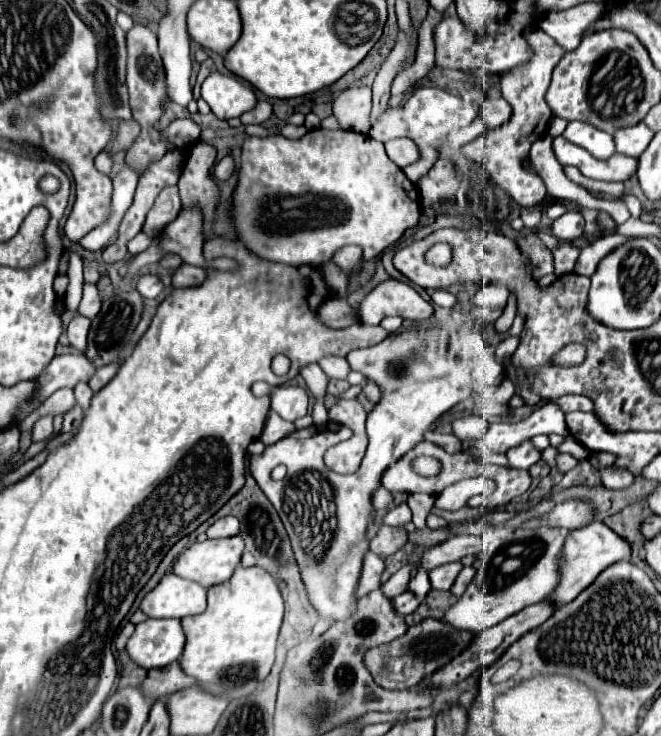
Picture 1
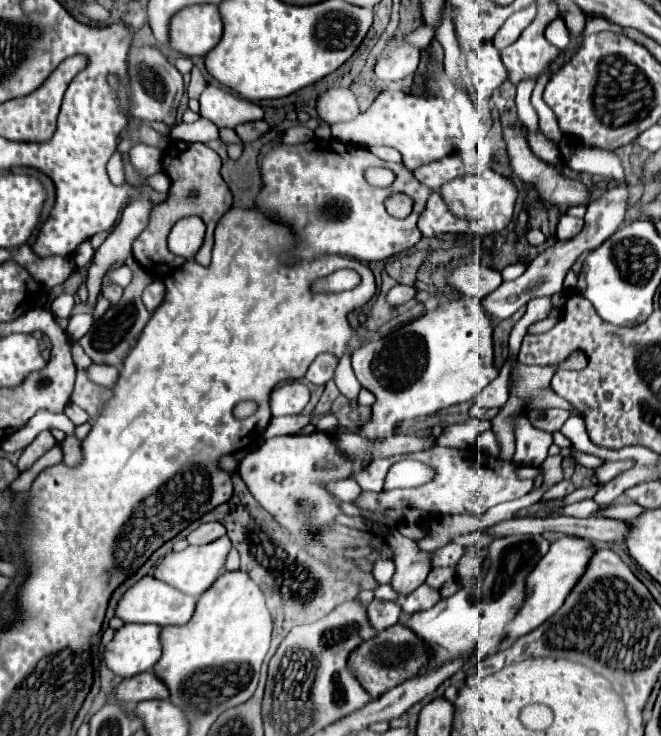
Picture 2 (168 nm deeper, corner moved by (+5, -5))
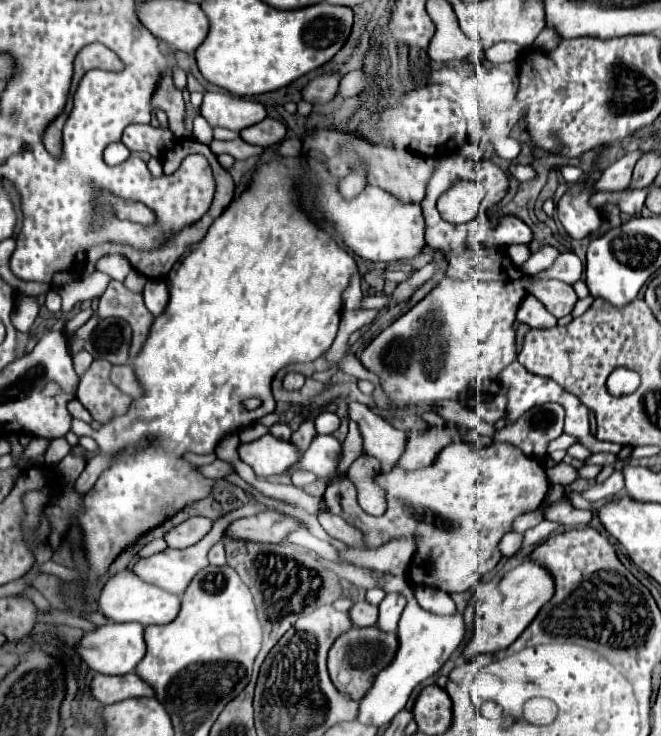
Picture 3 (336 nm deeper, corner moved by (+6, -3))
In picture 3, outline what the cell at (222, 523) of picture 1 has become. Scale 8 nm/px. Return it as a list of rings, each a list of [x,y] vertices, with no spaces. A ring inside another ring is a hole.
[[[195,516],[195,518],[189,518],[185,520],[183,524],[175,526],[167,536],[167,544],[171,548],[187,548],[195,542],[199,542],[209,530],[211,530],[213,522],[209,518],[203,518],[203,516]]]

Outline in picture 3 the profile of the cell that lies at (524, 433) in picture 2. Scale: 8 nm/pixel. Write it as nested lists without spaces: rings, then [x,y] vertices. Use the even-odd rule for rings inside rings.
[[[561,434],[557,440],[551,440],[551,442],[549,442],[547,454],[555,452],[555,450],[567,450],[567,446],[571,446],[571,444],[575,444],[575,438],[571,438],[571,436],[567,436],[567,434]]]

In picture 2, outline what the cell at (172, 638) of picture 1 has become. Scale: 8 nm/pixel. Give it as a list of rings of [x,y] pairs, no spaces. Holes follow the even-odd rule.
[[[124,624],[104,648],[104,664],[118,676],[130,678],[152,670],[160,660],[158,624]]]

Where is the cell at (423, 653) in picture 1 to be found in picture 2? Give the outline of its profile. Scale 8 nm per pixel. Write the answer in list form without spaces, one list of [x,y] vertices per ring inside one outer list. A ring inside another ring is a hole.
[[[394,624],[378,632],[372,640],[364,640],[364,644],[352,650],[348,656],[348,670],[360,682],[360,686],[364,686],[364,690],[370,692],[372,698],[378,698],[386,690],[398,686],[400,682],[414,678],[428,664],[428,658],[428,646],[410,628]]]

